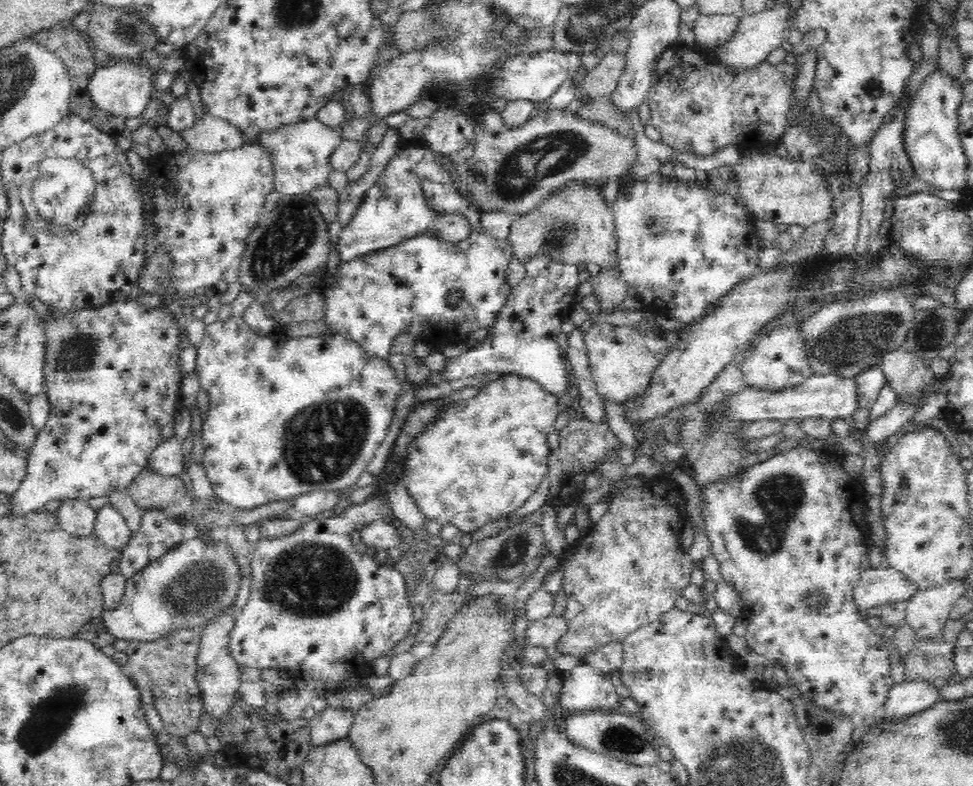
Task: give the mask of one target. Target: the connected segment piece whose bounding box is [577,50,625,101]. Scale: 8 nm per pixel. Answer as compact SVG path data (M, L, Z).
M609 50L596 67L586 72L577 88L577 99L611 96L624 70L625 56Z

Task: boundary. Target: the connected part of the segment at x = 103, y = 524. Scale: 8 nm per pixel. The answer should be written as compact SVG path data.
M110 503L97 510L95 534L104 546L122 554L133 532L124 517Z

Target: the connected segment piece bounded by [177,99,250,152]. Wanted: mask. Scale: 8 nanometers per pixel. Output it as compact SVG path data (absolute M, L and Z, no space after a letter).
M202 101L202 116L190 128L178 131L188 147L206 152L232 150L247 145L250 140L242 129L221 116L214 116Z

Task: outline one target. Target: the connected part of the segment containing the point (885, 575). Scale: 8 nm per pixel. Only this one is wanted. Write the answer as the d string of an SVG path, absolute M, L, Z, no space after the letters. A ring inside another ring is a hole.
M886 566L866 569L854 589L854 600L860 610L882 606L894 600L907 600L919 586L902 571Z

